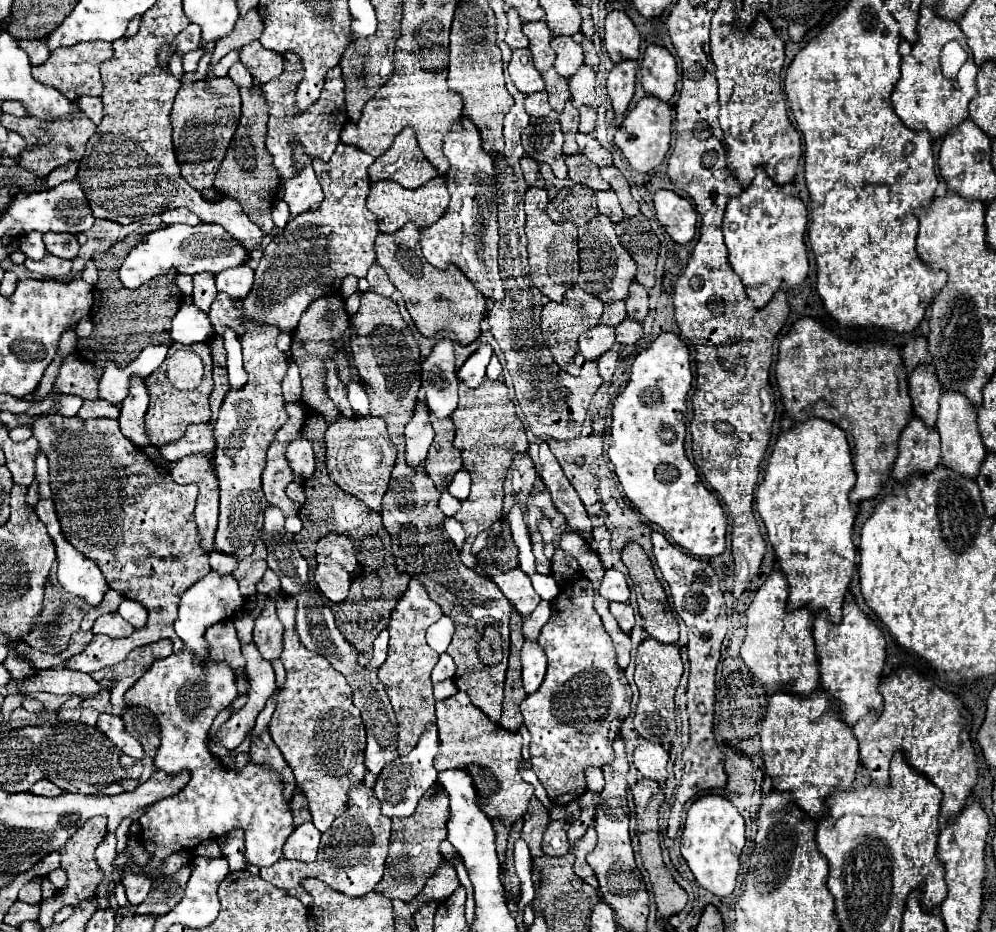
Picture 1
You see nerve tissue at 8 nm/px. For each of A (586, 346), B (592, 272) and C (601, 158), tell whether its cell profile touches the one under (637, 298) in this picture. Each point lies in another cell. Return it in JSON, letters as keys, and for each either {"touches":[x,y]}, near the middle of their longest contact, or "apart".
{"A":"apart","B":{"touches":[628,289]},"C":"apart"}

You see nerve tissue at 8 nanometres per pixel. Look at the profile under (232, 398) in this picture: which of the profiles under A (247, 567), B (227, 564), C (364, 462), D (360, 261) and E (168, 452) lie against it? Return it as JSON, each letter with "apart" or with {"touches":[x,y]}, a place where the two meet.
{"A":{"touches":[252,552]},"B":{"touches":[227,553]},"C":"apart","D":{"touches":[258,323]},"E":{"touches":[214,438]}}

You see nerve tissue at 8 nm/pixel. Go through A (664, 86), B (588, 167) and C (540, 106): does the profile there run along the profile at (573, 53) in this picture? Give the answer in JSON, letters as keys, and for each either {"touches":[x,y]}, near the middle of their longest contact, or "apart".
{"A":"apart","B":"apart","C":"apart"}

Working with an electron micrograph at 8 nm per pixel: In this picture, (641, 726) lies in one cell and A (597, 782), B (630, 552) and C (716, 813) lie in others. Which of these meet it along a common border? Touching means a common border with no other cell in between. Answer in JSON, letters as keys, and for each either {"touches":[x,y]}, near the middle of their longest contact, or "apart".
{"A":"apart","B":{"touches":[661,641]},"C":"apart"}

